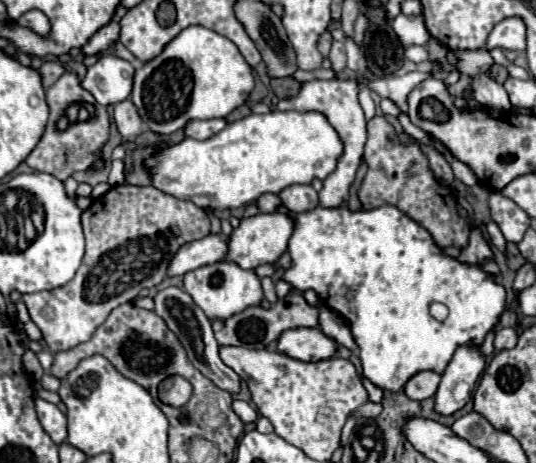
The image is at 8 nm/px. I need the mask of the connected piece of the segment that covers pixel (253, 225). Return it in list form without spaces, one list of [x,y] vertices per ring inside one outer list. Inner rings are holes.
[[[271,213],[271,215],[255,215],[249,219],[241,219],[239,227],[231,231],[227,237],[227,261],[237,263],[241,269],[255,269],[265,263],[275,263],[285,251],[287,241],[291,237],[291,219],[285,213]]]

